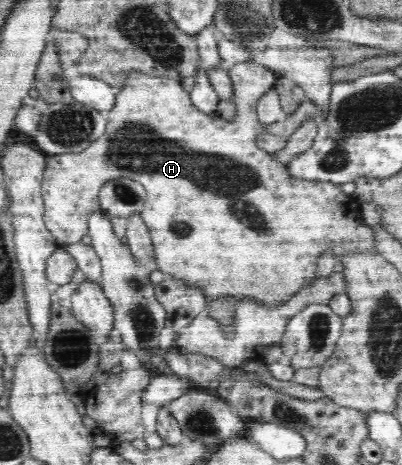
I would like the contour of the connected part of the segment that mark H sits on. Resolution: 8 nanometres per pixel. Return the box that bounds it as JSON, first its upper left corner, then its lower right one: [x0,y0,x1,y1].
[42,61,375,306]

